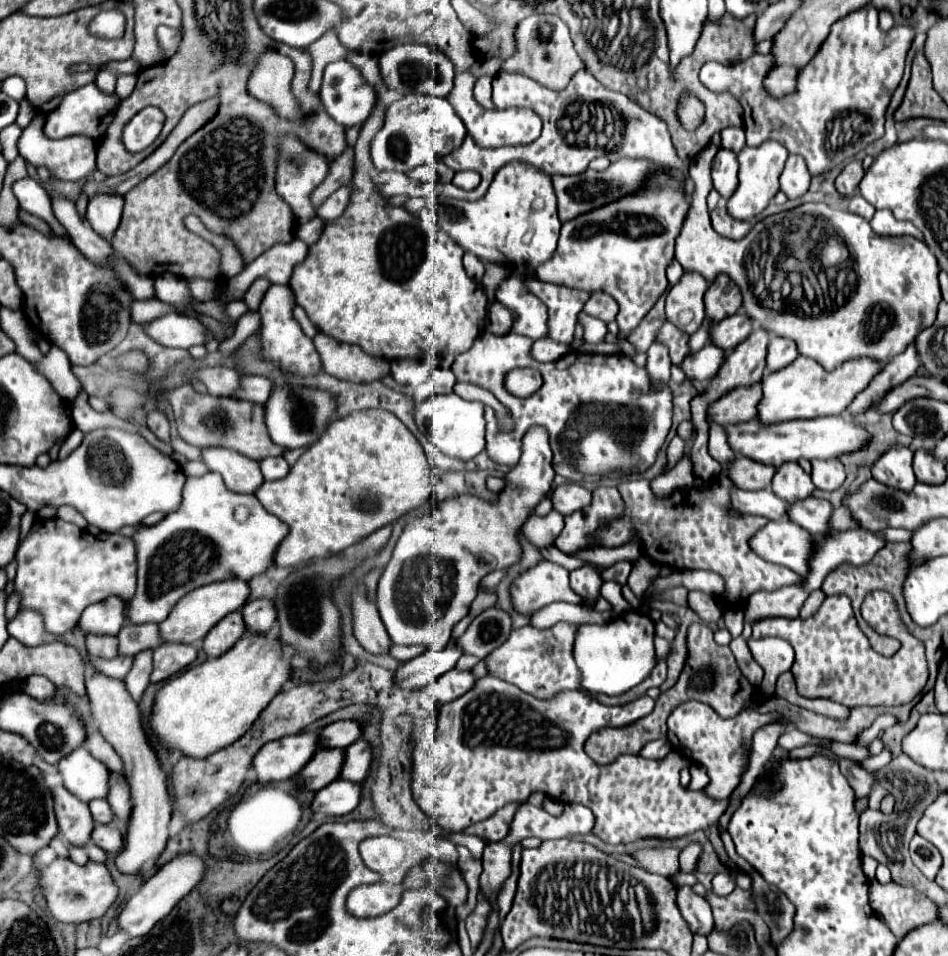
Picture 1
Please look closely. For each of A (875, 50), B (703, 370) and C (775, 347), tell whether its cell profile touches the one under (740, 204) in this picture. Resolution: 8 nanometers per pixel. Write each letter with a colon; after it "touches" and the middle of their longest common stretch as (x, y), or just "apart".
A: touches (770, 139)
B: apart
C: apart

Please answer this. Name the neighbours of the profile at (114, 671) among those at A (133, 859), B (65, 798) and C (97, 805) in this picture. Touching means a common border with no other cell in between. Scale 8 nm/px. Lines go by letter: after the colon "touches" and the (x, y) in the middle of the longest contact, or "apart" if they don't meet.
A: touches (109, 676)
B: apart
C: apart

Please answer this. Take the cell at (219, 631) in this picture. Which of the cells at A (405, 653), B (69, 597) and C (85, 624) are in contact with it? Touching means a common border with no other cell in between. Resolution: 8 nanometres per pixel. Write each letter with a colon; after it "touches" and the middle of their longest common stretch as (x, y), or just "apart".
A: apart
B: apart
C: apart

